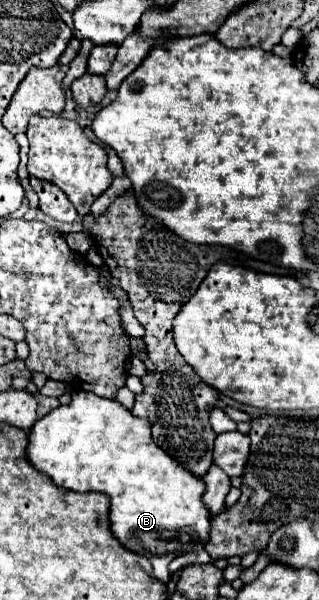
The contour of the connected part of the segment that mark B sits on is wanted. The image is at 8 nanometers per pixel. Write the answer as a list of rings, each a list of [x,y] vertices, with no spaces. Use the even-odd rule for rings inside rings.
[[[89,391],[73,393],[69,405],[59,405],[49,411],[45,417],[37,419],[29,429],[27,459],[29,463],[49,475],[55,485],[73,491],[99,491],[111,499],[109,521],[111,533],[115,539],[133,553],[147,557],[155,569],[155,577],[163,581],[169,577],[169,571],[163,573],[163,567],[181,553],[201,549],[209,539],[209,511],[201,501],[203,481],[195,479],[187,469],[181,469],[157,443],[151,439],[149,423],[137,419],[121,403],[113,399],[103,399]]]

